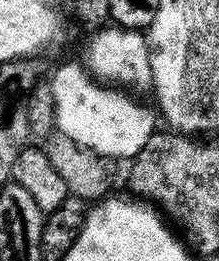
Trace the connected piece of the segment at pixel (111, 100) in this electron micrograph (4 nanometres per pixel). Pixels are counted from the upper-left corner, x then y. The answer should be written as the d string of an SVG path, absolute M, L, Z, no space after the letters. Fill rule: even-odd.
M81 63L78 64L60 65L55 70L54 77L49 77L48 80L52 86L52 98L56 102L54 123L57 131L72 138L72 142L76 142L81 148L92 150L97 156L105 156L111 161L129 161L140 150L144 150L144 144L154 135L155 113L125 100L118 93L121 91L103 86L91 77Z

